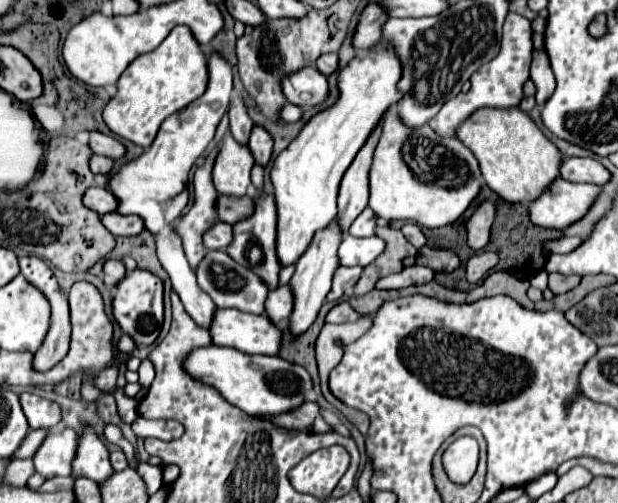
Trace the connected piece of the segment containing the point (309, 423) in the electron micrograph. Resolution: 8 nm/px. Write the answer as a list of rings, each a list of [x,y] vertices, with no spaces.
[[[306,402],[302,408],[298,408],[298,412],[290,412],[290,416],[278,416],[278,420],[270,422],[300,432],[334,432],[332,426],[322,418],[320,406],[316,402]]]

